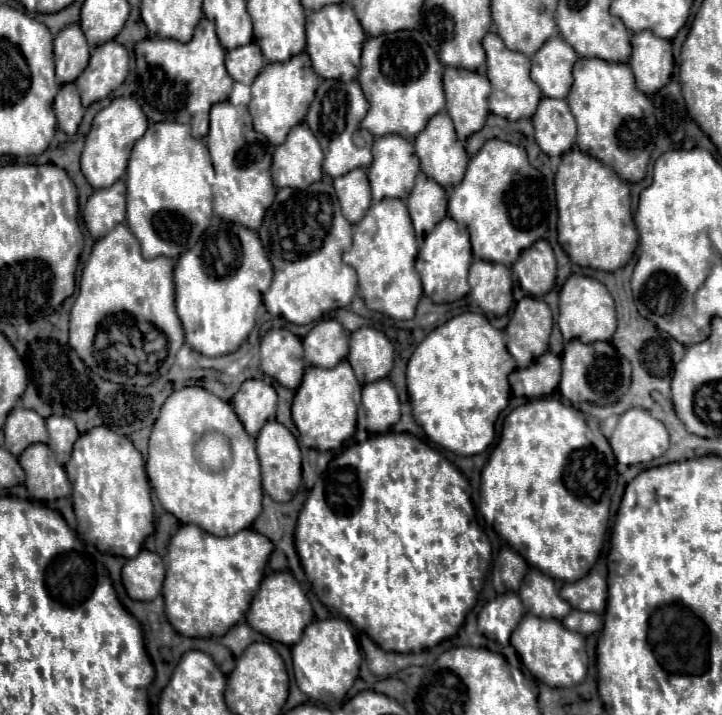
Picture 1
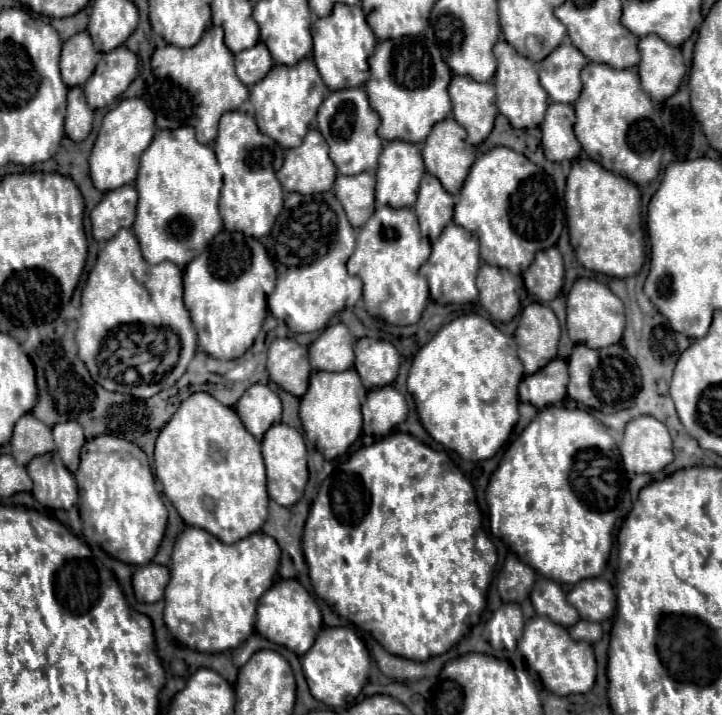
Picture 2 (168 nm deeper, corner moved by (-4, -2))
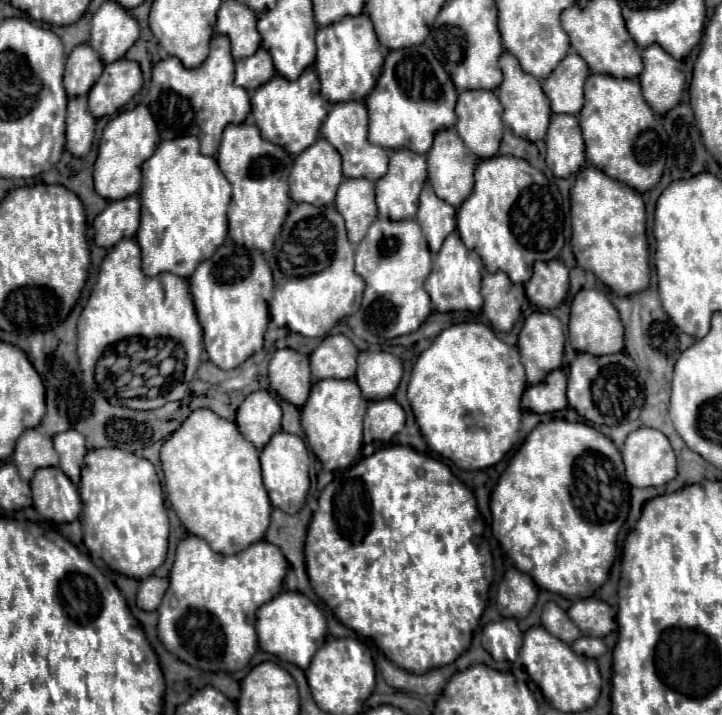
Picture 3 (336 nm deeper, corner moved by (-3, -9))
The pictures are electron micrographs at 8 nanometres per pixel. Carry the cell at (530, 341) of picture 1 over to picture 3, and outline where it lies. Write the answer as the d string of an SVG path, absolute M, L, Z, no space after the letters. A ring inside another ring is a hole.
M534 311L520 331L518 349L530 385L546 379L546 373L560 369L564 351L562 323L552 313Z

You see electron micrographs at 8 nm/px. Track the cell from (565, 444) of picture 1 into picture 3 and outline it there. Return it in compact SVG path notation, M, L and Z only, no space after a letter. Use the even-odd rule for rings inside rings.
M566 419L538 423L510 461L510 467L502 473L490 499L492 533L514 567L530 575L540 589L558 593L566 599L578 599L578 595L580 599L592 597L596 589L604 585L616 557L616 535L630 509L628 493L622 491L626 489L622 479L618 479L618 483L614 481L608 487L610 491L604 491L602 481L598 483L598 479L592 479L594 473L590 471L594 465L588 465L588 449L616 449L616 445L584 423L570 423Z

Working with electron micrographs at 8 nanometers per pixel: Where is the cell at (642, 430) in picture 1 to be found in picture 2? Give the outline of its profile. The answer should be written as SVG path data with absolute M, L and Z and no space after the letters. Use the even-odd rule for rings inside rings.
M639 416L627 424L619 452L627 472L653 474L673 460L669 430L653 416Z

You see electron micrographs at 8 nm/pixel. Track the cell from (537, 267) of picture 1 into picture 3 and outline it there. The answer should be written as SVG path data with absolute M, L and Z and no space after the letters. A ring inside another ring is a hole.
M560 259L536 261L532 279L526 283L526 297L540 309L558 307L568 293L568 269Z

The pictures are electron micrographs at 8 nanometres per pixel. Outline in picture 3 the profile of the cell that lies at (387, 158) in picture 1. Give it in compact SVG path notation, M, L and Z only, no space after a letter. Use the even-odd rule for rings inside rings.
M398 149L390 153L390 165L388 173L376 181L376 203L378 213L382 217L388 217L392 221L412 219L418 211L418 195L422 191L422 185L426 181L426 157L418 155L410 149Z

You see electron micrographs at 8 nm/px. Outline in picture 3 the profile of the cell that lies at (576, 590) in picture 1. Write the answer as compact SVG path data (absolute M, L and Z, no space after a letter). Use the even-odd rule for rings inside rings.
M598 597L576 601L568 615L588 637L606 637L616 631L616 611Z

